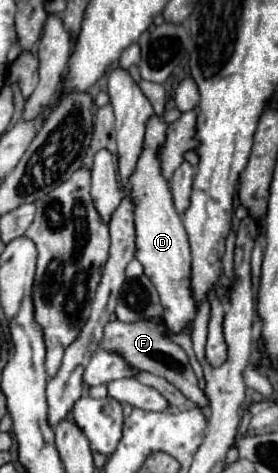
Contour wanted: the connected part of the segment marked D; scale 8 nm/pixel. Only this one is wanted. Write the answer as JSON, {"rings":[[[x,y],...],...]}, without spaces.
{"rings":[[[152,115],[146,121],[146,135],[140,159],[136,163],[134,173],[128,179],[130,199],[134,205],[134,225],[136,225],[136,259],[144,267],[144,275],[152,281],[160,295],[160,303],[164,307],[164,323],[174,333],[190,333],[188,323],[196,317],[196,303],[190,291],[190,247],[188,235],[184,231],[182,219],[174,209],[170,183],[162,175],[160,149],[166,141],[168,123]]]}

